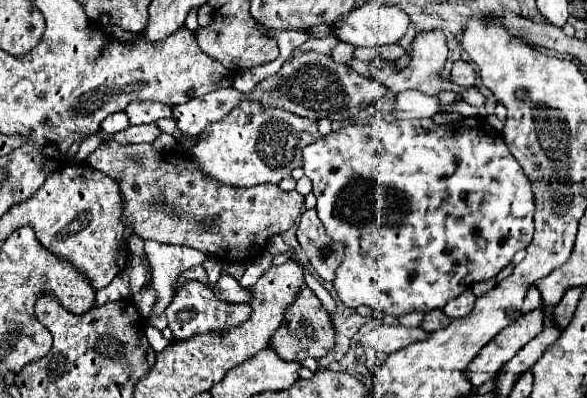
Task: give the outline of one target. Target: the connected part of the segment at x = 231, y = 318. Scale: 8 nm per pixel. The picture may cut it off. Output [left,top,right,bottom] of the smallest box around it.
[165,281,251,339]

